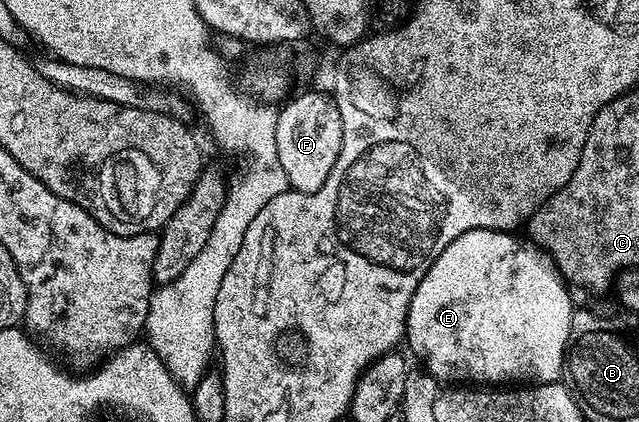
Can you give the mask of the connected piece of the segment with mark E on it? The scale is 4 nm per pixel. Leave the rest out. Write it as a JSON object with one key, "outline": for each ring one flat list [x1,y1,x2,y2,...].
{"outline":[[482,228,471,230,467,234,455,238,455,242,451,242,451,246,447,246,447,250,443,250,443,254,439,254,439,258,435,258,435,262,429,267,427,274,423,274,423,282,419,282,419,286,411,298,411,306,407,310,403,340,406,345,409,343,410,350,422,360,420,363,423,365,424,371,438,382,444,382,444,380,449,380,445,382,472,382,477,386,509,386,514,382,528,382,533,386,556,384,562,379,565,371,571,318,575,311,569,297,569,290,570,285,558,270,556,262,528,239,520,240,513,232,496,232]]}

